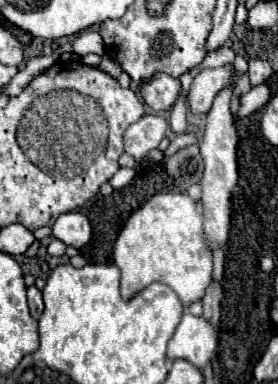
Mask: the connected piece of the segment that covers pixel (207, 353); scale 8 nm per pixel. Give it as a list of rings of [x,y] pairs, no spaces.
[[[184,314],[170,344],[168,358],[190,360],[196,368],[204,368],[216,354],[218,348],[218,330],[204,316]]]

